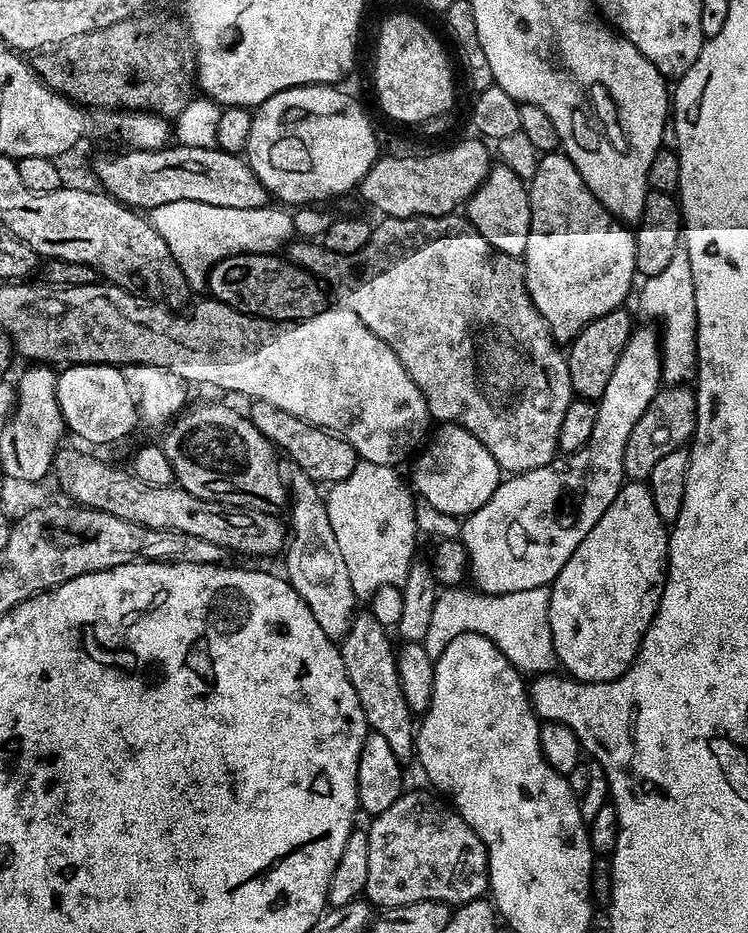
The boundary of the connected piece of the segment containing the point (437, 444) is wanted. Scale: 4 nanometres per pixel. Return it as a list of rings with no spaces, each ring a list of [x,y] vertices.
[[[444,422],[415,459],[410,477],[415,493],[436,511],[450,516],[470,516],[485,505],[502,483],[497,455],[464,425]]]

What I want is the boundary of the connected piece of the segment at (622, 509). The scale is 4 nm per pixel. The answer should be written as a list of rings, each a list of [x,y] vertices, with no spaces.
[[[644,474],[629,475],[622,490],[618,490],[616,500],[606,506],[592,531],[582,538],[582,542],[578,542],[574,554],[570,554],[566,566],[562,566],[562,574],[558,574],[555,584],[551,585],[554,594],[554,638],[569,669],[580,675],[577,677],[602,680],[615,676],[627,666],[630,658],[634,658],[646,630],[650,630],[654,622],[654,614],[658,614],[673,555],[674,536],[669,521],[660,511],[655,479]]]

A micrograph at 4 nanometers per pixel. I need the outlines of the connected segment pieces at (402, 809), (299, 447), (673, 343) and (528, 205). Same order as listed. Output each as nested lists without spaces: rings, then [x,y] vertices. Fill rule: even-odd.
[[[405,787],[398,802],[384,816],[369,821],[369,881],[365,899],[376,912],[406,906],[448,908],[485,887],[487,864],[478,834],[474,834],[455,807],[445,803],[435,791],[424,788]]]
[[[256,394],[251,399],[246,407],[246,415],[254,430],[275,445],[287,463],[295,471],[297,468],[310,483],[331,486],[342,482],[350,474],[358,457],[345,440],[310,426],[310,422],[302,422],[302,418],[290,414],[290,410],[282,410],[282,406],[278,406],[278,402],[270,402],[270,398]]]
[[[686,238],[678,242],[674,258],[662,274],[651,277],[644,288],[644,300],[648,304],[665,304],[672,315],[670,331],[667,333],[667,363],[671,371],[688,374],[695,369],[700,355],[700,311],[698,310],[698,290],[694,282],[694,262],[690,258],[690,242]]]
[[[493,154],[485,166],[483,163],[476,180],[469,185],[465,196],[460,200],[458,212],[501,256],[519,257],[520,251],[526,246],[532,221],[532,189],[529,177],[514,170],[514,166],[510,166],[505,156]]]

